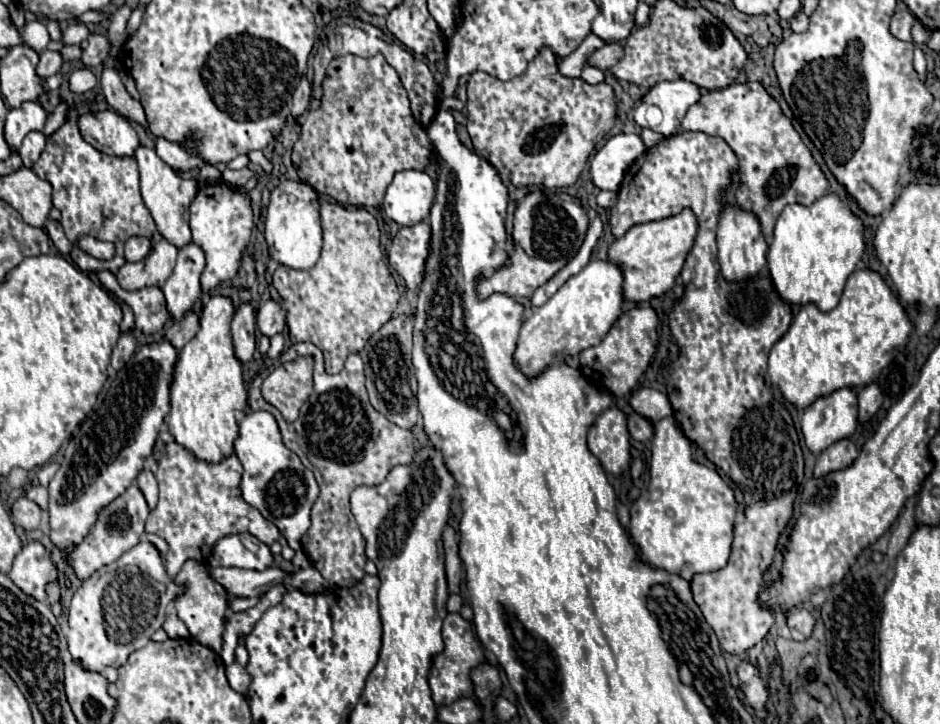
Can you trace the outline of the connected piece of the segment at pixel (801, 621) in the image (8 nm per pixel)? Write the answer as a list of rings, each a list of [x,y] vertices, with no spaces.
[[[806,608],[788,612],[788,626],[790,626],[794,640],[806,640],[812,634],[814,624],[816,624],[816,620],[814,620],[812,612],[808,612]]]

